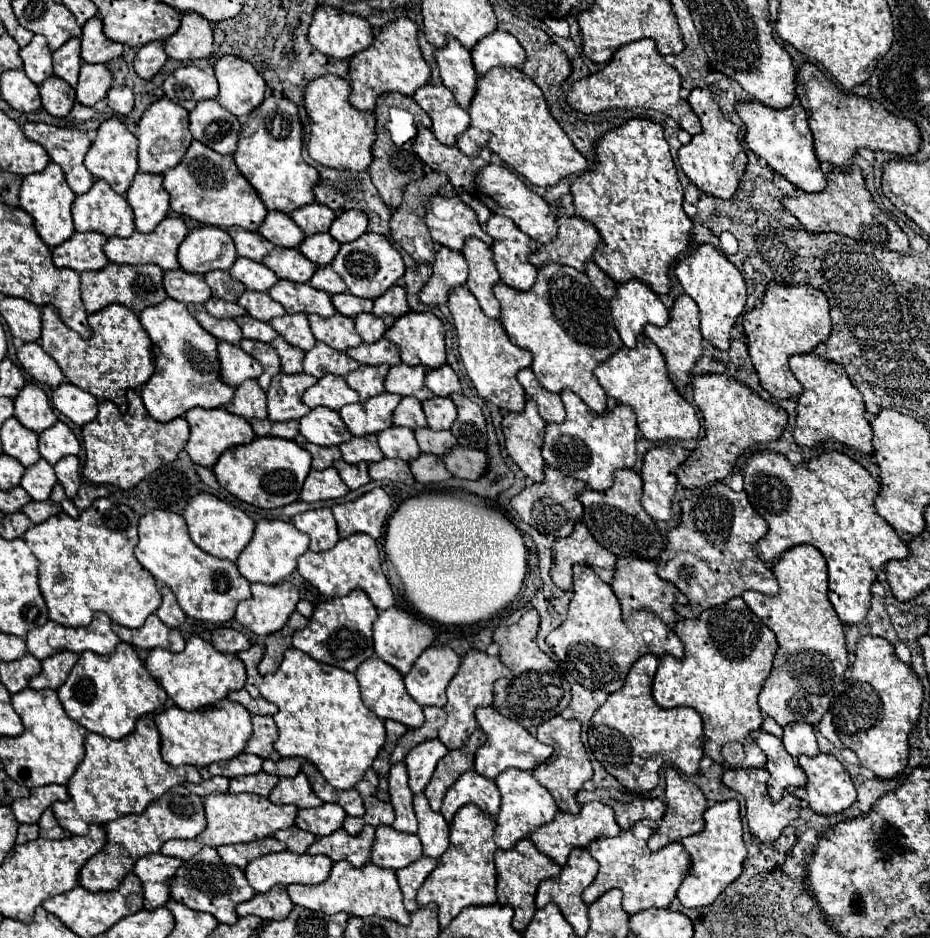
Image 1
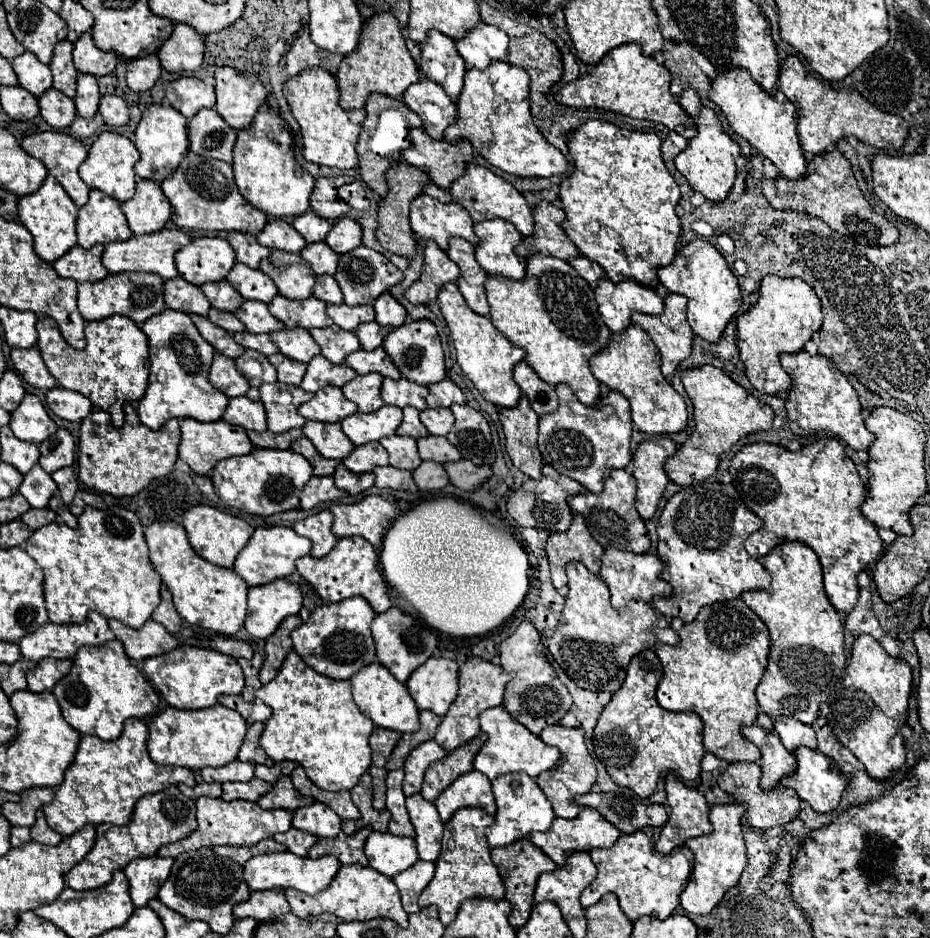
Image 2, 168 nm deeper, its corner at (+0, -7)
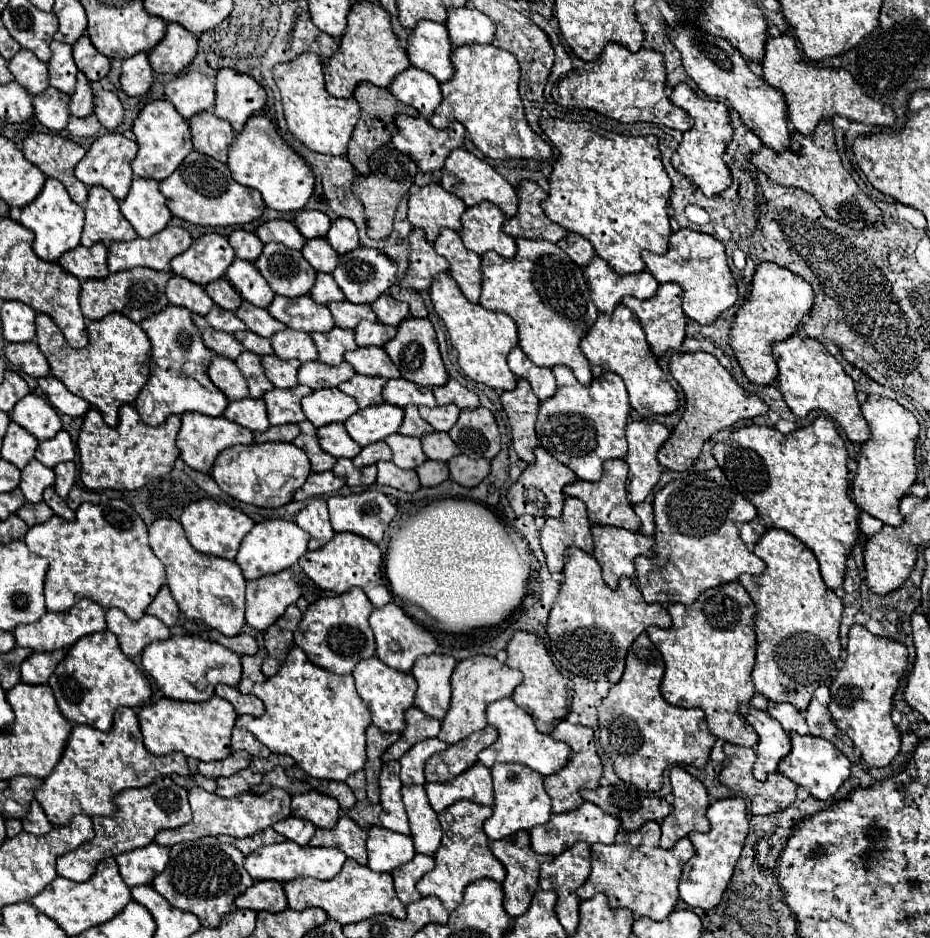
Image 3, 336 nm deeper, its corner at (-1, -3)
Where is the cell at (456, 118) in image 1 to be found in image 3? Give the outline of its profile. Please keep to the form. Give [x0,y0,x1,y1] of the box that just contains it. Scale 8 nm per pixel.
[390,67,442,119]

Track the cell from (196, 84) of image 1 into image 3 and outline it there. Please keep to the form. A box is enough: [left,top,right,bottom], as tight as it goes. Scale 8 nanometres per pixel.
[166,71,216,119]

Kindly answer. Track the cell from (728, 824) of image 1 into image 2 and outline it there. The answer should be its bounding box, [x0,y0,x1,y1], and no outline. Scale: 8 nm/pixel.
[681,803,747,915]

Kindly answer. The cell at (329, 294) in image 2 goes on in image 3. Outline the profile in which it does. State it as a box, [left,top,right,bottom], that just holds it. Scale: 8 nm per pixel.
[310,273,344,303]

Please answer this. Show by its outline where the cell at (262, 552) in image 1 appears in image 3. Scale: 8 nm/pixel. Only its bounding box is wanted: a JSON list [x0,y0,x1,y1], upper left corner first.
[236,519,308,579]

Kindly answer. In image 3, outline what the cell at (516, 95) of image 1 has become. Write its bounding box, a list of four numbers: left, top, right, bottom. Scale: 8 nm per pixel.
[430,45,552,161]

